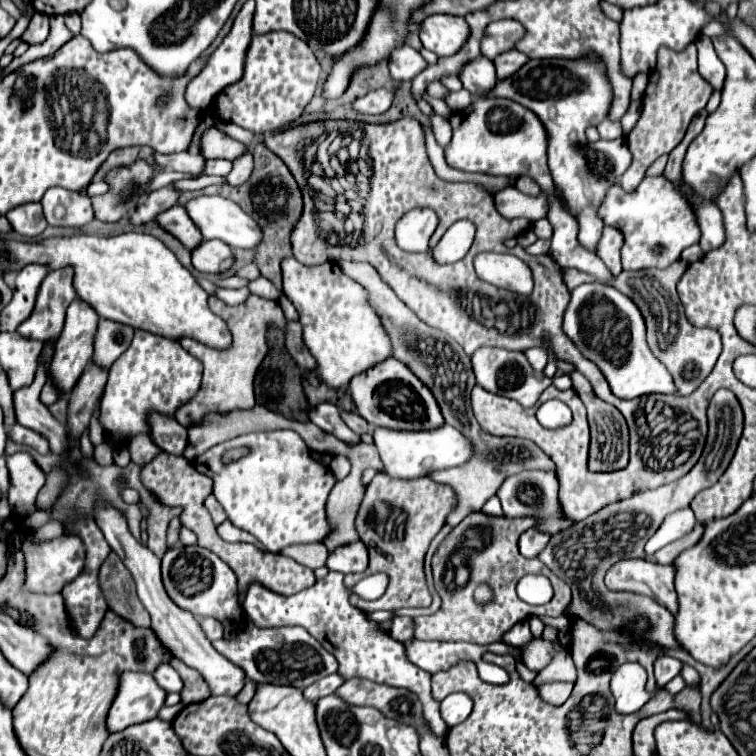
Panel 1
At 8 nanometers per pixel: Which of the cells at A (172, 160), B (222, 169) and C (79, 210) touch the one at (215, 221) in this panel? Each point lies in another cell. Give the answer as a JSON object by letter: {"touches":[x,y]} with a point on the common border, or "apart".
{"A":"apart","B":"apart","C":"apart"}

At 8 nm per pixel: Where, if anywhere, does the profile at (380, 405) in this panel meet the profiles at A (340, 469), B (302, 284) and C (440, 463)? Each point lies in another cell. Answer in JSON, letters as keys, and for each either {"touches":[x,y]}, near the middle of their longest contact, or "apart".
{"A":"apart","B":{"touches":[366,369]},"C":{"touches":[407,429]}}

